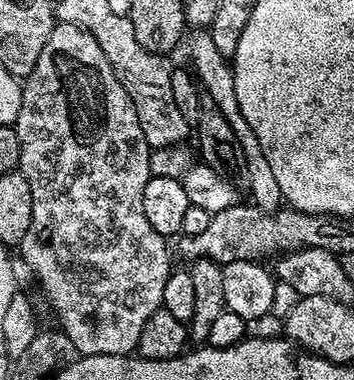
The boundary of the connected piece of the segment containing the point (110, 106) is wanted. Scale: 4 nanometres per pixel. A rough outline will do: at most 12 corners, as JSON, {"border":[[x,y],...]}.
{"border":[[58,22],[16,123],[20,247],[79,355],[162,309],[152,147]]}

